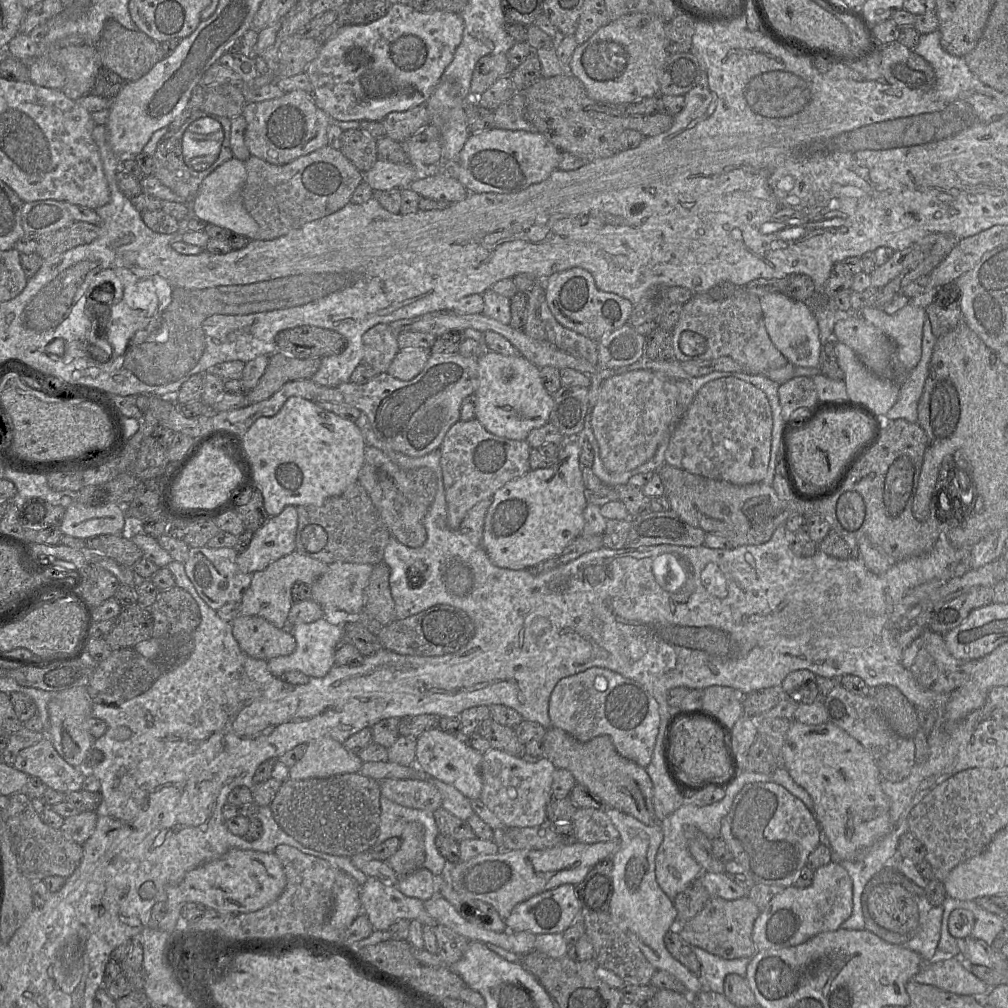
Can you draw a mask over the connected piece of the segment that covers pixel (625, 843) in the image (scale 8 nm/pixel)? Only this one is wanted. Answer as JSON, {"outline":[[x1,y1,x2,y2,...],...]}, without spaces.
{"outline":[[615,808,608,809,606,814,619,832,619,849,612,856,613,895,609,911,612,920,656,970,664,970,675,976,684,984,689,995,702,991,705,988,702,979,676,960,664,943,666,933,676,926,677,910,655,876,656,853,663,840,660,824,648,826]]}

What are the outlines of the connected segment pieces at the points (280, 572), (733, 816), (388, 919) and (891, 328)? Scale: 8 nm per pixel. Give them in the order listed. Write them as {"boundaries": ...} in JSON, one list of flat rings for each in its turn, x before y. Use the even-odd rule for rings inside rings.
{"boundaries":[[[297,551,279,558,264,570,252,573,249,587,239,603,239,615,259,616,277,628,287,627,287,618,293,602,291,590,296,582,312,585,328,568,328,564,300,554]],[[774,781,744,785,721,821,719,836,727,843,733,860,741,865,755,884,793,886,808,857,822,842,815,816,806,805]],[[367,877,360,887,362,912,365,913,374,930,387,930,399,919,418,920,423,926,434,927,437,923,426,911,423,901,405,896,395,884,384,883,378,878]],[[908,303,905,307,897,311,893,315,886,314,883,309,876,307,864,307,860,312,853,312,858,314,868,323,872,324,876,328,880,329,885,335,887,335,890,340,895,344,896,348,896,357,898,363,908,371,912,371,918,364,921,359,922,354,922,340,923,340,923,326,924,321,927,316,926,310,921,307,914,306,911,303]]]}

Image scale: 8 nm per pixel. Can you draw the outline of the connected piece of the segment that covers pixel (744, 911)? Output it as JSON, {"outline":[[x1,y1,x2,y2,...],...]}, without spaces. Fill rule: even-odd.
{"outline":[[712,897,693,918,679,925,679,936,689,946,696,946,723,959,751,958,755,953,753,926,760,909,748,897,726,900]]}

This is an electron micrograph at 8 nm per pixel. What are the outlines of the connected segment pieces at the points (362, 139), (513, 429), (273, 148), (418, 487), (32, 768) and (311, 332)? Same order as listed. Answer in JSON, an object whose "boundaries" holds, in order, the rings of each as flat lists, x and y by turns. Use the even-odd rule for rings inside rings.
{"boundaries":[[[360,128,343,131,340,150,362,173,378,160,376,140]],[[486,350,477,359,478,387,475,419,490,433,512,440,525,440,528,433,549,422,553,395,542,384,537,366,522,355,502,355]],[[294,90,282,97,247,103,242,115,247,127,245,143,252,156,274,165,285,165,327,145,330,116,320,109,311,93]],[[367,445,358,481,370,496,391,537,411,548,425,543,427,533,423,521,437,491,437,477,430,468,404,469,378,448]],[[46,737,19,752,13,765,28,776,39,778,49,788,64,794,82,790,86,777,83,768,67,763]],[[303,325,280,331,276,335,277,351,300,358,323,358,338,355,346,348,346,339,327,328]]]}

